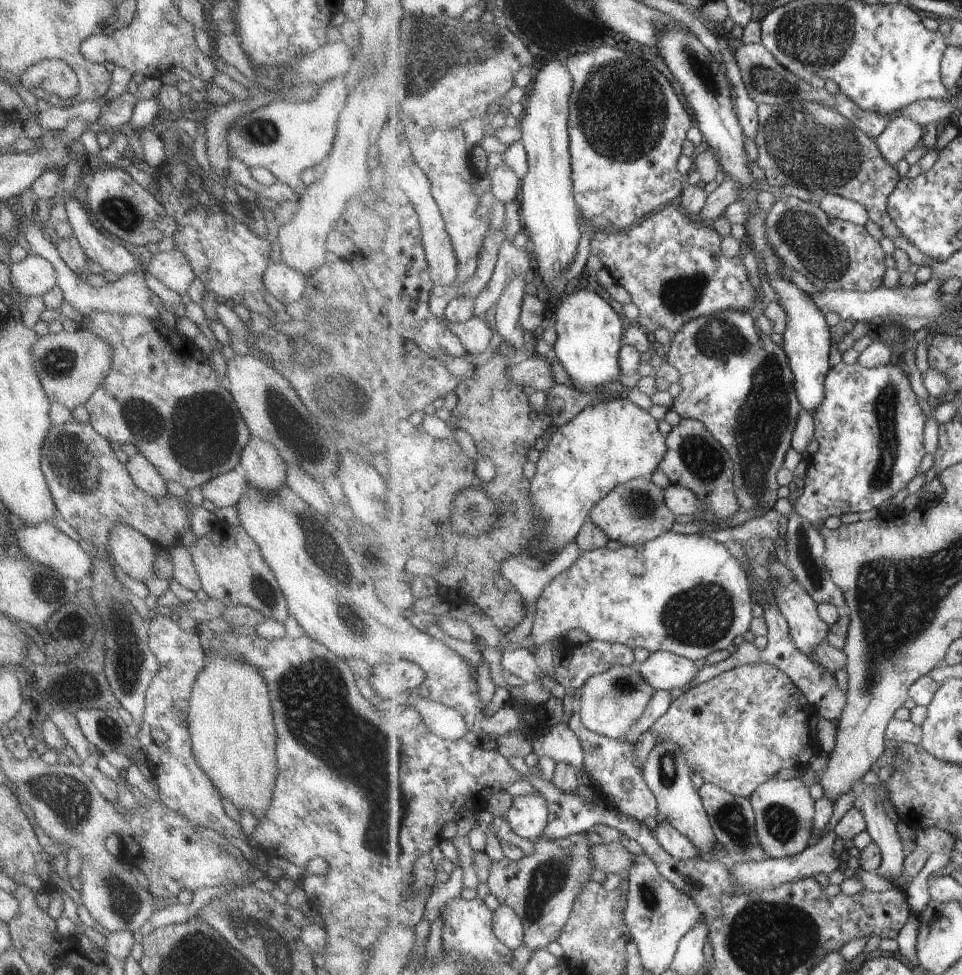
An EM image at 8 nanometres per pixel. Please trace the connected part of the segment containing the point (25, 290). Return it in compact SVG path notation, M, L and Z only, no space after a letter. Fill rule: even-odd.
M27 255L23 261L12 263L9 267L9 282L18 294L22 294L21 299L28 296L39 296L55 285L54 270L51 263L39 255Z

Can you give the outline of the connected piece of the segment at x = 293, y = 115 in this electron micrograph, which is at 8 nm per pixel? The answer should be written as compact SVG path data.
M339 75L325 81L318 88L313 100L291 102L275 99L247 111L228 124L225 135L228 159L230 156L235 160L239 159L248 170L265 168L276 178L277 183L292 188L298 198L304 189L298 175L306 168L318 168L319 161L331 148L336 120L347 95L347 85L343 76Z

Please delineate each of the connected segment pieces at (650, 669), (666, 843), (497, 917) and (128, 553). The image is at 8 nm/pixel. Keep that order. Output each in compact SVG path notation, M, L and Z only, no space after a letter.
M669 651L654 652L645 662L636 664L636 668L655 690L668 691L672 688L682 690L702 669L694 660Z
M669 821L658 822L653 831L659 844L676 859L700 858L698 850L690 838L682 835Z
M499 904L493 912L494 933L513 950L523 945L524 926L517 912L506 904Z
M119 523L113 525L106 546L116 567L128 579L144 587L147 587L147 580L156 579L152 570L156 548L134 528Z

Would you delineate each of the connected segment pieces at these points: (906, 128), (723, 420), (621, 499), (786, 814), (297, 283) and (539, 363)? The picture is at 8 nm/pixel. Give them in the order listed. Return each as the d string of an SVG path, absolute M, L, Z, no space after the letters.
M897 115L893 117L887 128L876 138L881 154L892 164L904 162L907 154L923 142L925 136L925 127L918 123L914 118L907 115Z
M725 309L709 316L691 319L674 334L665 358L681 373L681 392L673 401L671 410L683 419L697 419L715 435L730 452L734 462L734 489L742 510L763 516L775 506L779 498L778 472L792 448L797 419L804 408L796 390L797 382L786 350L761 332L755 322L755 312L749 309Z
M635 477L622 485L617 485L603 497L590 512L589 520L620 546L641 546L663 533L668 533L675 524L676 514L667 506L664 494L665 489L651 477Z
M799 778L788 781L771 779L751 795L758 837L771 858L792 857L802 853L810 845L810 840L815 834L816 800L811 798L808 788Z
M281 261L274 263L269 262L262 272L262 286L283 305L296 301L302 296L306 278L283 265Z
M535 355L526 361L510 363L508 376L514 383L530 386L534 390L550 391L556 384L553 376L553 362L547 355Z

